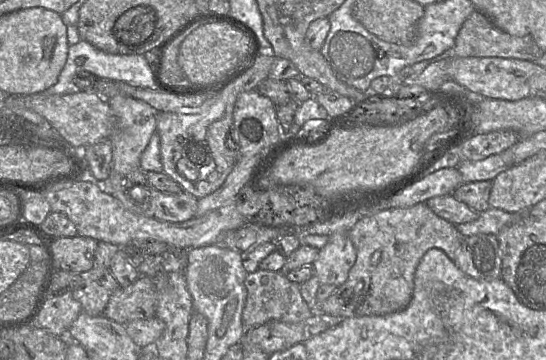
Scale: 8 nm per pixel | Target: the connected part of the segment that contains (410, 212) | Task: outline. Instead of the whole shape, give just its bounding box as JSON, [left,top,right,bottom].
[313,203,464,318]

